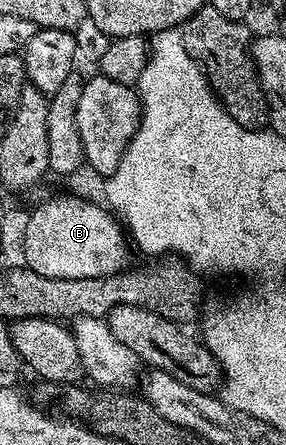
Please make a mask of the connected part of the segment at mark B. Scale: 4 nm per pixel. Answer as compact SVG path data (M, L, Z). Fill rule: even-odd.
M55 197L43 202L27 217L22 264L49 279L89 279L122 273L128 268L132 250L115 214L100 205L79 197Z

